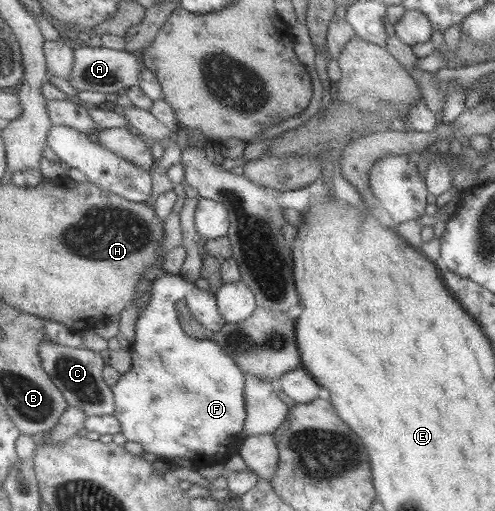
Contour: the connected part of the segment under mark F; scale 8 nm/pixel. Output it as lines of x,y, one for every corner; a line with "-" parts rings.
163,273
157,277
153,281
151,301
140,312
137,339
130,350
133,356
132,370
125,372
122,381
113,387
118,406
115,415
121,420
123,434
128,441
141,444
146,452
156,454
162,460
172,463
175,457
183,457
194,465
225,464
238,448
249,419
247,374
221,343
207,338
197,339
185,331
179,315
181,301
186,301
192,315
213,332
221,331
228,324
221,313
218,294
215,292
205,291
179,274

